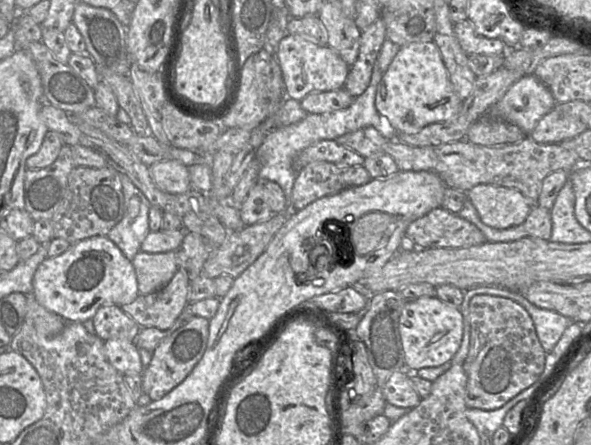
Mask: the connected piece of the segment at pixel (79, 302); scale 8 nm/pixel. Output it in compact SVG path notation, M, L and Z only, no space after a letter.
M98 235L72 243L63 254L46 258L33 276L31 294L47 310L67 322L92 320L102 306L122 306L133 302L139 295L134 266L107 236Z

